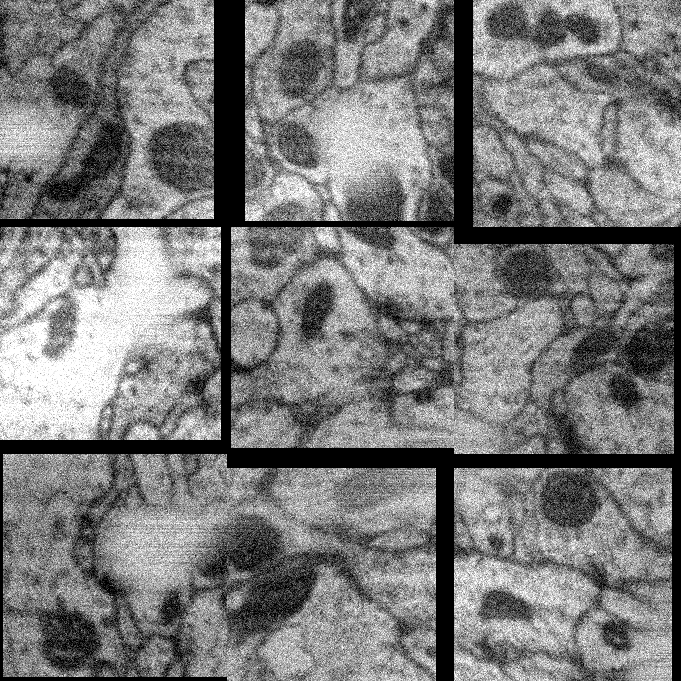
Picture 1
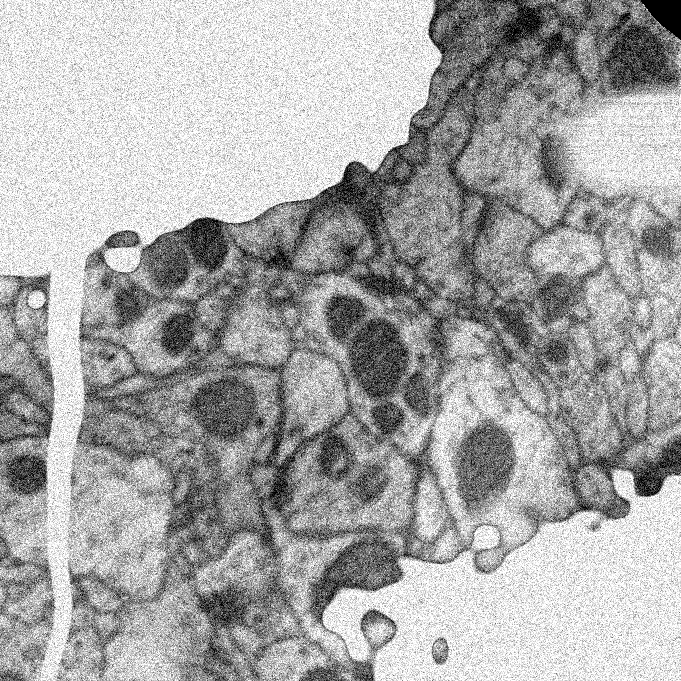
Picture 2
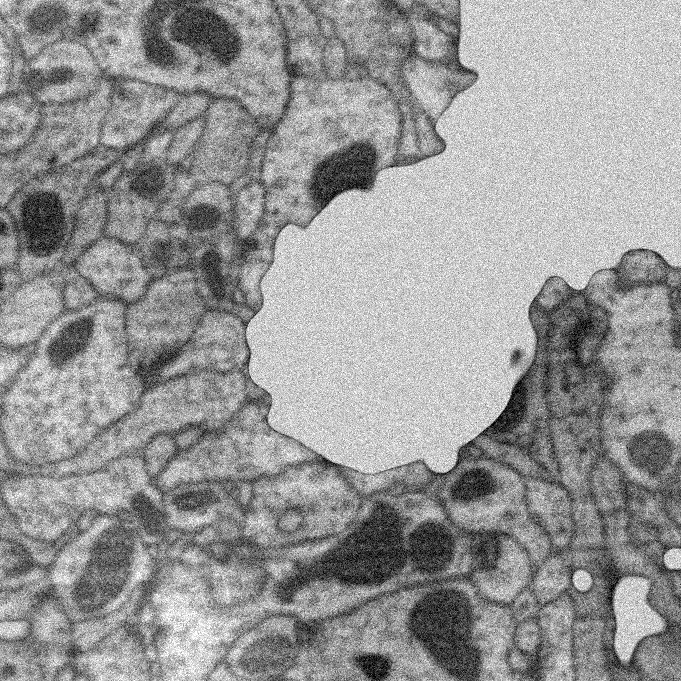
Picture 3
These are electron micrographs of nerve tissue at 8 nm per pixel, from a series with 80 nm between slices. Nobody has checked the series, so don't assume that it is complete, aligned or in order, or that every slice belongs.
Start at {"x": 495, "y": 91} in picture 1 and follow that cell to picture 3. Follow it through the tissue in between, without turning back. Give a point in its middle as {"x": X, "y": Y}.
{"x": 136, "y": 109}

